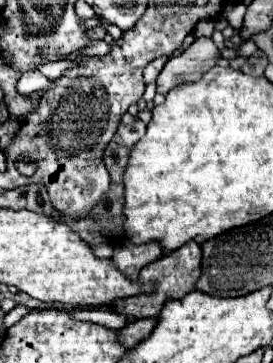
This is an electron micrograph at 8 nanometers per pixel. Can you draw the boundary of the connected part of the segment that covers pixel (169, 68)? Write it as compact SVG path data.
M196 39L180 57L172 57L162 73L156 79L156 89L158 93L166 95L172 87L182 85L184 81L194 81L200 79L210 67L216 65L220 59L220 53L212 39Z

